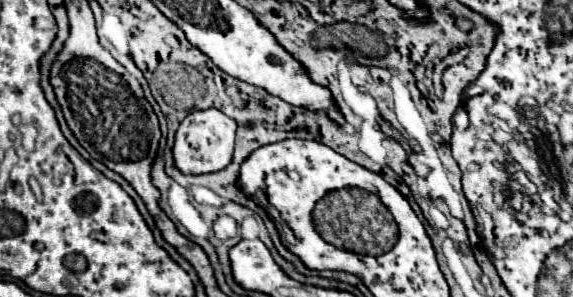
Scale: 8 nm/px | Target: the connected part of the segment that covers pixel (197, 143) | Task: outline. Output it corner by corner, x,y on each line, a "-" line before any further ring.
215,108
191,112
181,122
175,134
175,146
173,146
175,166
185,174
207,174
207,172
223,170
229,164
229,158
233,156
235,130
237,130
237,122

